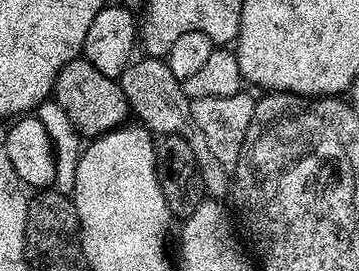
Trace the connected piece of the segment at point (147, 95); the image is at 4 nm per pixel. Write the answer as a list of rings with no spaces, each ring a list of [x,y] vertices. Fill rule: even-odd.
[[[149,56],[140,58],[131,61],[129,66],[122,69],[120,79],[126,103],[130,105],[133,117],[155,136],[178,134],[184,140],[188,140],[188,144],[192,144],[192,152],[196,152],[196,160],[200,164],[205,193],[210,196],[222,196],[218,194],[224,193],[225,190],[227,193],[228,172],[220,164],[220,160],[216,160],[212,148],[208,148],[208,140],[204,140],[204,132],[200,132],[200,128],[196,128],[190,115],[191,99],[187,98],[183,92],[180,79],[172,76],[172,68],[168,68],[165,60]]]

